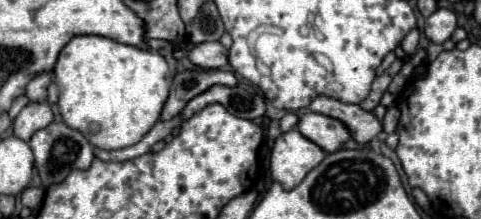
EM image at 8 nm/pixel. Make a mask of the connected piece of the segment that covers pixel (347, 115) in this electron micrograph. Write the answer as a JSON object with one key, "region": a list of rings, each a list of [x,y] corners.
{"region":[[[321,95],[321,97],[315,97],[307,109],[313,113],[323,113],[343,121],[357,143],[369,143],[381,131],[381,123],[377,121],[377,117],[361,109],[359,105],[347,105],[337,99]]]}

